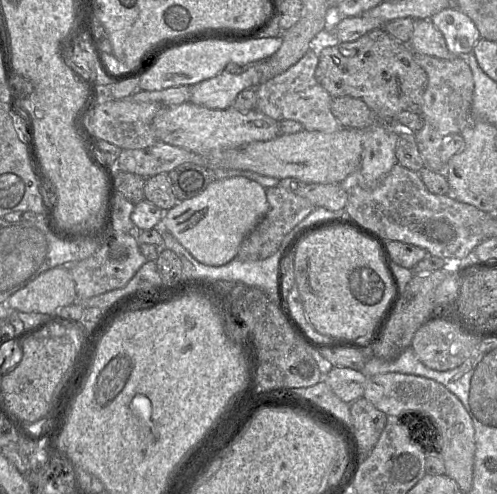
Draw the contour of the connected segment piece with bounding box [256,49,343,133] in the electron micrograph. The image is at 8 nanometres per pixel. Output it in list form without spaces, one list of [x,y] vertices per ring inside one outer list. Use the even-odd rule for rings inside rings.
[[[310,49],[296,64],[288,68],[285,72],[276,75],[266,82],[261,82],[256,87],[256,109],[276,121],[298,121],[302,124],[304,130],[307,131],[333,133],[343,128],[330,109],[333,97],[315,78],[318,61],[317,49]]]

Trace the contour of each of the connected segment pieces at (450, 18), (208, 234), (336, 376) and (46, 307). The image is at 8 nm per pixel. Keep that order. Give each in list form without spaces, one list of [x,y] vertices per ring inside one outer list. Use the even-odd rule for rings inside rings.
[[[455,7],[438,12],[430,21],[442,33],[454,58],[464,58],[471,54],[473,47],[481,39],[473,21]]]
[[[243,176],[215,180],[199,195],[165,211],[163,227],[200,263],[222,266],[233,260],[245,237],[268,210],[265,188]]]
[[[332,367],[323,378],[334,394],[349,404],[363,397],[366,380],[361,371],[344,367]]]
[[[68,266],[49,269],[12,294],[6,305],[13,312],[54,314],[76,300],[75,282]]]

